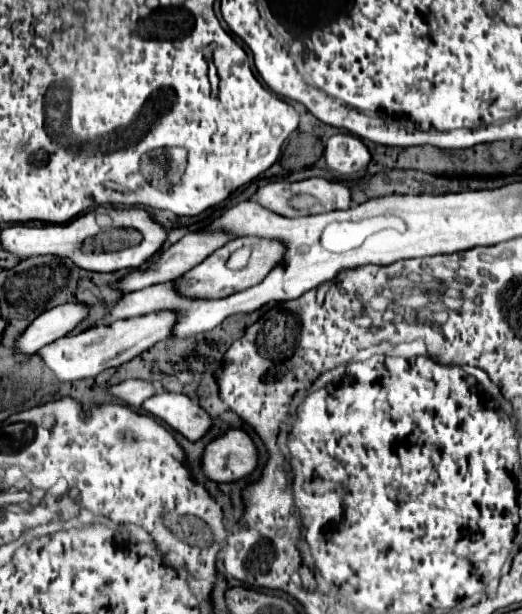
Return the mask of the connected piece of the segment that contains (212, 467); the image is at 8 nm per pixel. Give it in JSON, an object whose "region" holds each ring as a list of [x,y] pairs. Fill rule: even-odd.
{"region":[[[227,430],[203,454],[203,472],[213,482],[235,482],[249,476],[259,462],[257,448],[245,430]]]}

